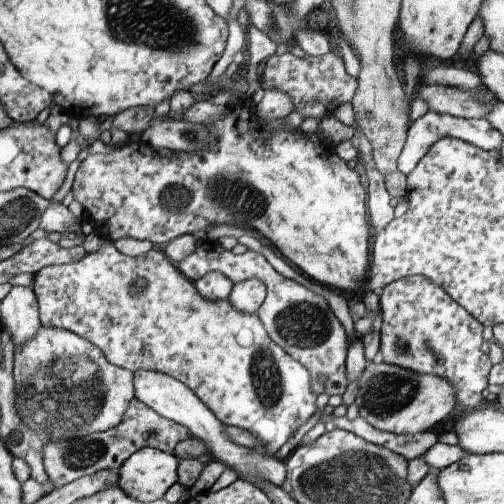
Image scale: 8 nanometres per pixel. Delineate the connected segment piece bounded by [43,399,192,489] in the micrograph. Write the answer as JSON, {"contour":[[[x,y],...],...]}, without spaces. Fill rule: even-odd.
{"contour":[[[135,399],[129,402],[129,408],[126,409],[121,424],[113,429],[87,434],[79,439],[71,437],[58,443],[45,443],[43,465],[49,480],[55,485],[54,488],[60,489],[86,475],[93,475],[109,468],[120,469],[134,453],[146,447],[173,453],[180,442],[190,437],[192,434],[188,427],[164,418],[140,399]]]}

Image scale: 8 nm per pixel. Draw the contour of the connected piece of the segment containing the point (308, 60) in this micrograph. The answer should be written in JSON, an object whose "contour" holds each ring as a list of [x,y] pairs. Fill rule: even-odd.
{"contour":[[[291,52],[281,56],[272,55],[264,69],[261,78],[262,88],[278,88],[292,97],[293,111],[299,112],[304,118],[334,114],[338,106],[351,101],[356,90],[356,77],[348,76],[344,70],[344,62],[336,53],[326,53],[322,56],[306,56],[304,59],[296,57]]]}

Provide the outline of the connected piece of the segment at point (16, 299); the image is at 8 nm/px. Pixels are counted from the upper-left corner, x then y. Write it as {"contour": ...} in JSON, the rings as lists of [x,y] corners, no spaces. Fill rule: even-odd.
{"contour":[[[14,285],[1,300],[1,317],[15,350],[36,335],[42,324],[40,306],[33,288]]]}

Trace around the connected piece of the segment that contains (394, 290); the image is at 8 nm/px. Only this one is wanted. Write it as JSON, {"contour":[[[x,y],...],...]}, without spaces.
{"contour":[[[410,275],[390,285],[386,285],[379,296],[380,311],[383,323],[381,325],[381,347],[384,363],[406,367],[419,373],[434,373],[446,377],[456,388],[460,408],[478,408],[482,402],[482,392],[488,386],[488,374],[492,361],[488,354],[482,352],[482,330],[484,326],[441,286],[433,283],[422,275]]]}

